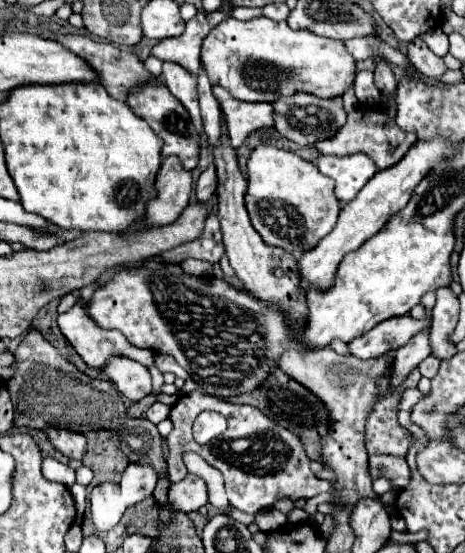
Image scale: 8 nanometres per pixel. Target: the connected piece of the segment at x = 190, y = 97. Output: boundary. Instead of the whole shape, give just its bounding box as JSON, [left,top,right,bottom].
[160,63,202,141]

